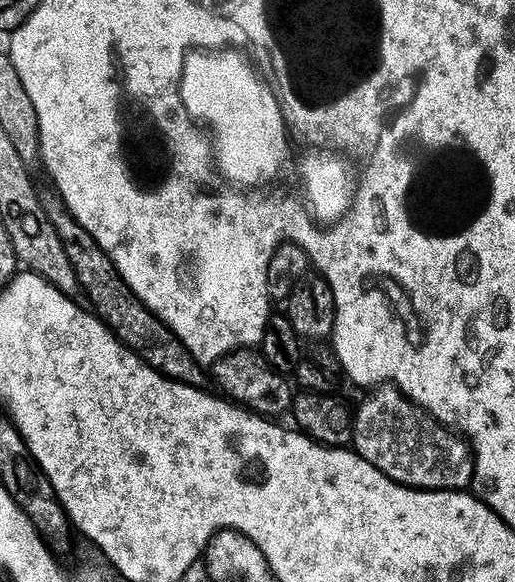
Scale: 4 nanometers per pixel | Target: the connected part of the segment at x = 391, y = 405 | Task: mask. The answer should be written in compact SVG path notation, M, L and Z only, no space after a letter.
M392 386L376 389L355 414L355 452L395 483L415 490L466 491L474 483L470 445Z

